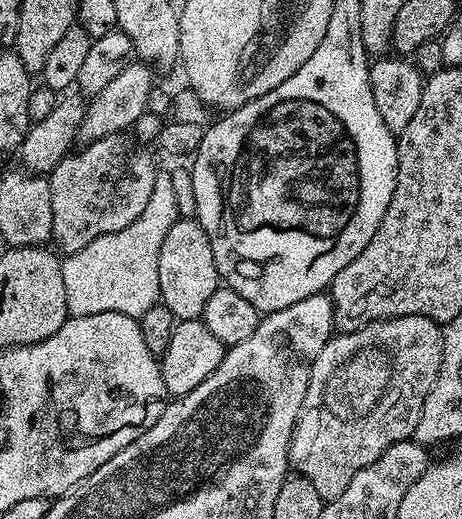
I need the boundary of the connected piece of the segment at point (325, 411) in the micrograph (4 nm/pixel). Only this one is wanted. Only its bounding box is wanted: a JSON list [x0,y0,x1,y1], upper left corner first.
[288,315,443,502]

